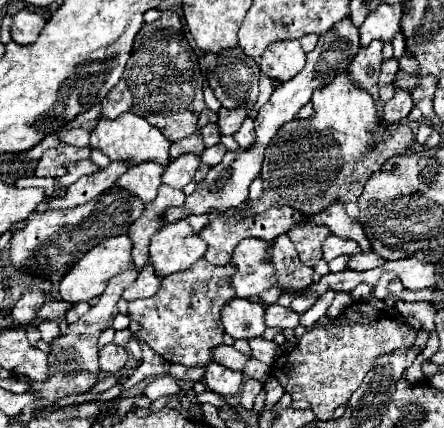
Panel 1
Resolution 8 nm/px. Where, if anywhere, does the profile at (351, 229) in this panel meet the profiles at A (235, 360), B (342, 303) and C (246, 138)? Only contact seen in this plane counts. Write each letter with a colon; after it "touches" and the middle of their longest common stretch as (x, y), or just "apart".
A: apart
B: apart
C: apart

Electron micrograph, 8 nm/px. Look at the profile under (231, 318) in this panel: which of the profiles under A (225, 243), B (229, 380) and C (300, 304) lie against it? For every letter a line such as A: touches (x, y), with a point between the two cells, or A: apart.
A: apart
B: apart
C: apart

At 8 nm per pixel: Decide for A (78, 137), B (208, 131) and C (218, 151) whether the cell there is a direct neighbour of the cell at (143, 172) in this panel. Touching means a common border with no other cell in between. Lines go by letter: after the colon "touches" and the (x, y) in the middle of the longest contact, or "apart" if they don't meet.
A: apart
B: apart
C: apart

